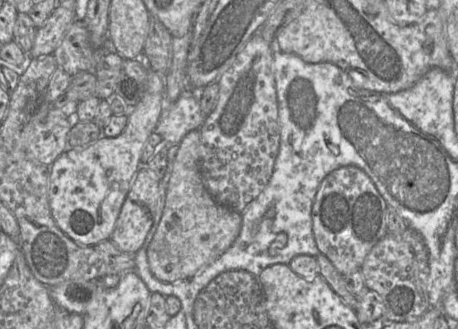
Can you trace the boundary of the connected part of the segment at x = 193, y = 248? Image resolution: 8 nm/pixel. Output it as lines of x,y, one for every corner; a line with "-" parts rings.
195,129
179,144
163,215
147,249
151,272
167,283
191,278
217,260
232,246
242,226
241,214
220,205
205,187
200,171
200,142
200,131

